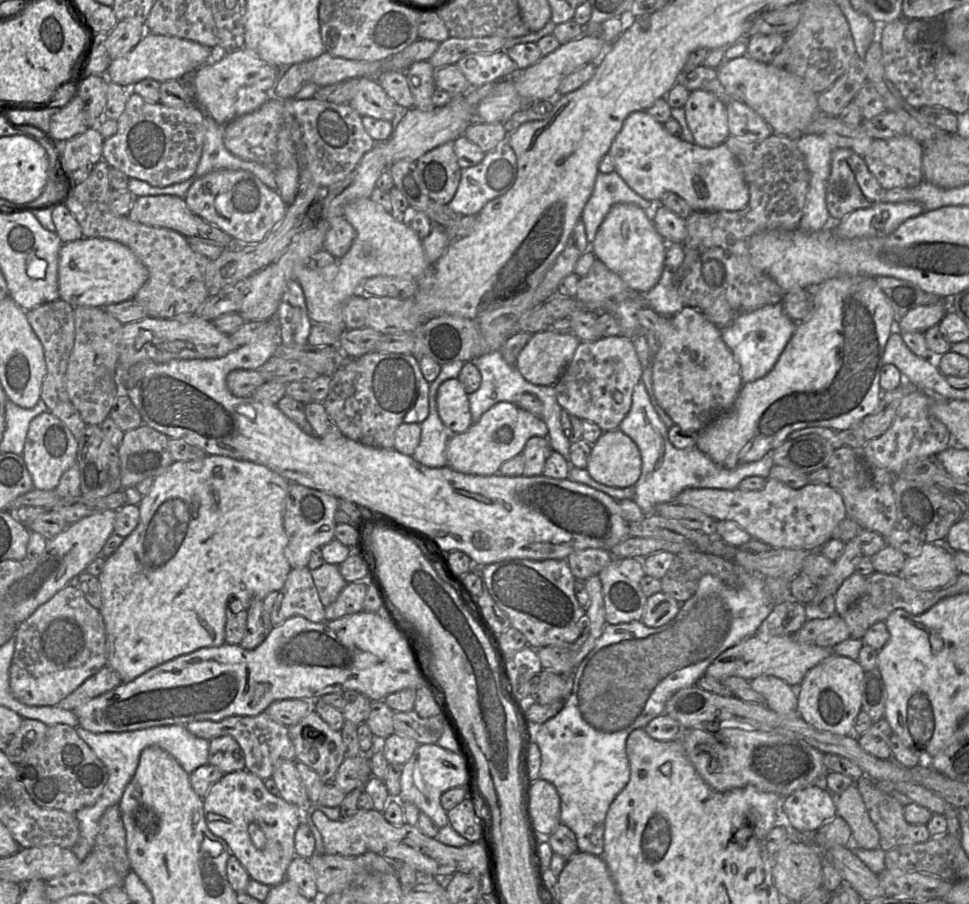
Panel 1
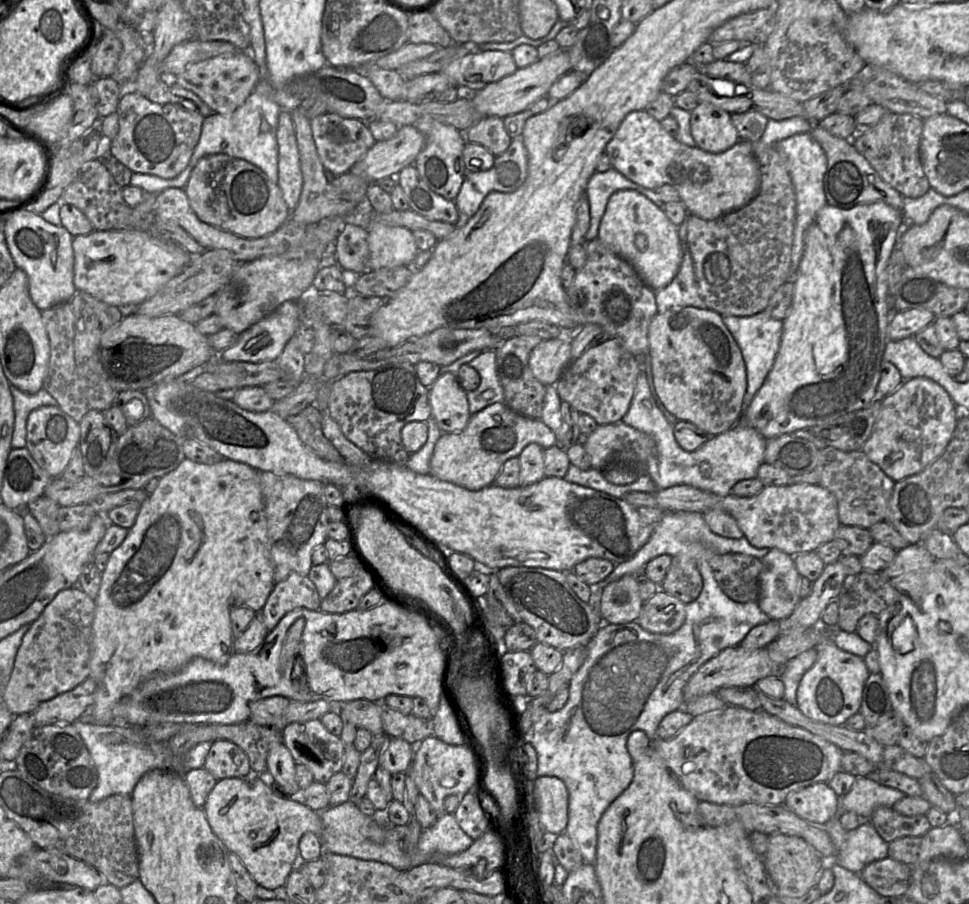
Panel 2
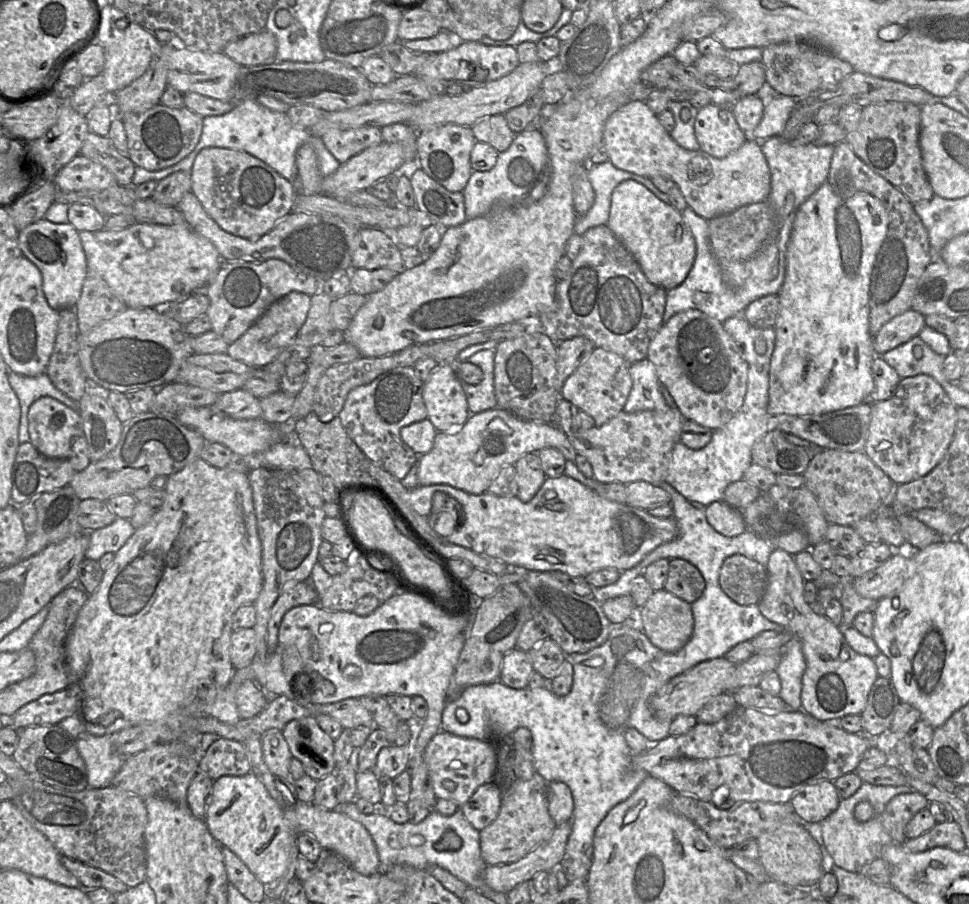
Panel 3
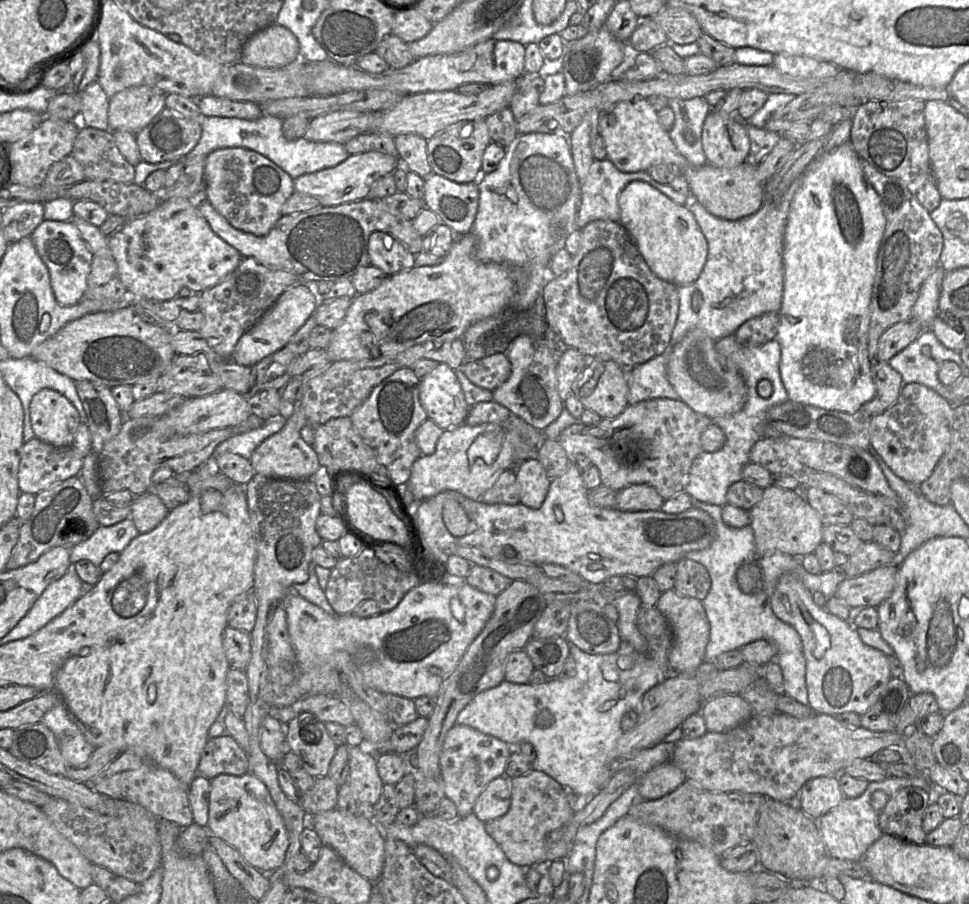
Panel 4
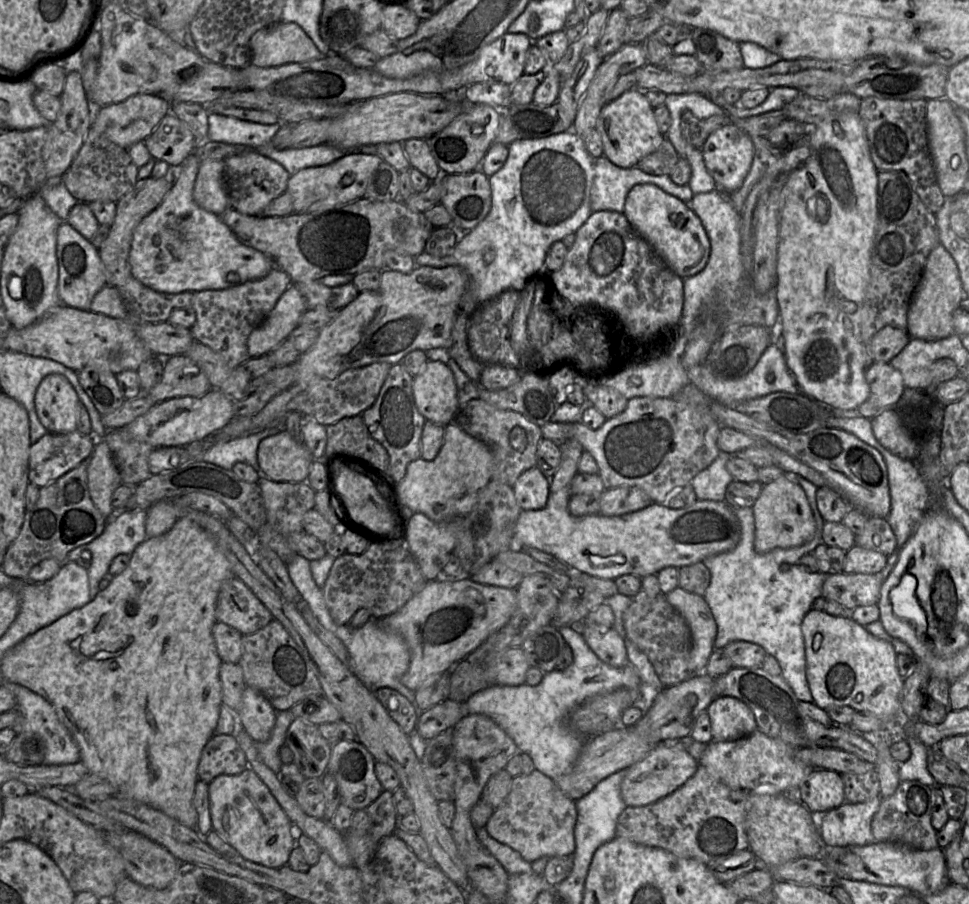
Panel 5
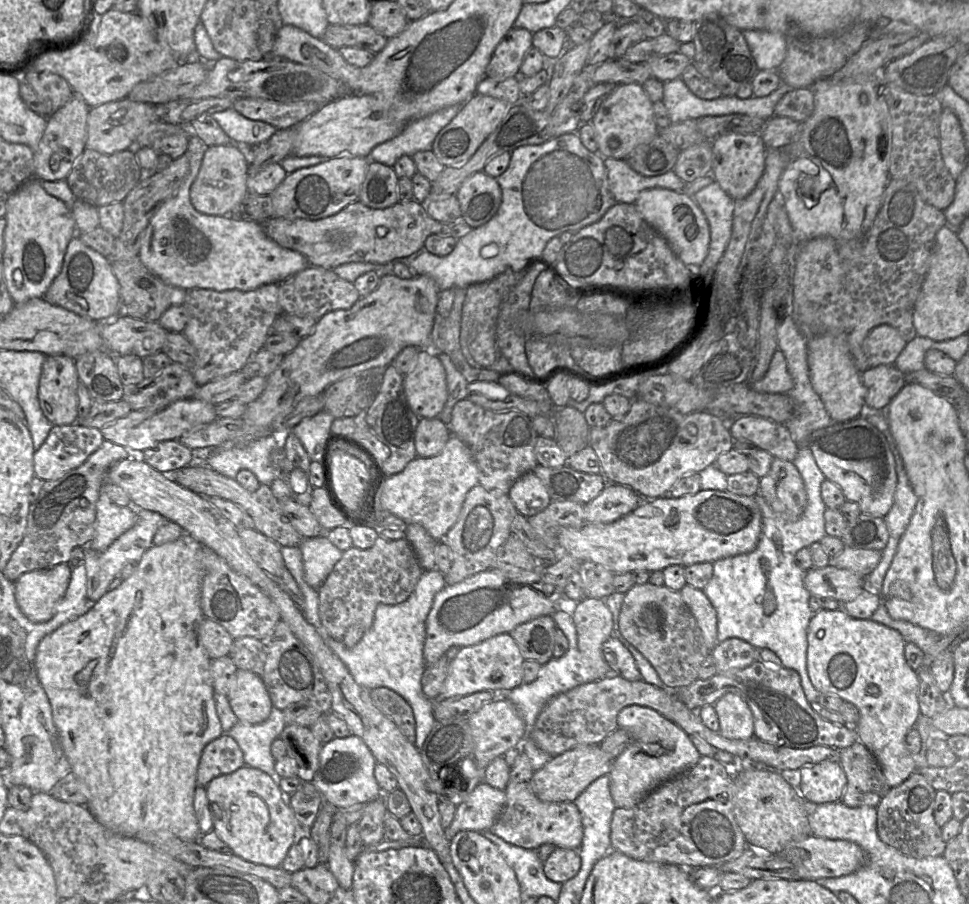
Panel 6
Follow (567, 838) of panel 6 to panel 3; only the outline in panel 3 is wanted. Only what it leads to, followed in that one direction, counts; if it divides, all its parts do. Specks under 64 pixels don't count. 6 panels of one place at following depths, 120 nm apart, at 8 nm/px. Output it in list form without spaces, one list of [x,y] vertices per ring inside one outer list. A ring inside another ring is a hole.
[[[535,773],[530,780],[503,778],[504,792],[497,818],[480,831],[481,857],[487,866],[514,863],[547,841],[557,824],[548,812],[548,782]]]

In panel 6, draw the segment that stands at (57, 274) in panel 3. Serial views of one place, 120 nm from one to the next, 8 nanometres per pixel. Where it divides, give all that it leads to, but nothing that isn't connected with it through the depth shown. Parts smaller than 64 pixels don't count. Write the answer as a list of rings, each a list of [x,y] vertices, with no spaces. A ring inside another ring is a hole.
[[[76,235],[69,241],[61,271],[43,299],[96,322],[111,321],[121,313],[120,286],[111,262]]]

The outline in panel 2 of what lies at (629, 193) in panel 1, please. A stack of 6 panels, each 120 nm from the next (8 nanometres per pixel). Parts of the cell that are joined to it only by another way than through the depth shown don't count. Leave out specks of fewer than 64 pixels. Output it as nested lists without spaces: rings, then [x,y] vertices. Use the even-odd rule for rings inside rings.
[[[613,167],[605,172],[596,171],[590,178],[585,191],[590,206],[590,226],[585,235],[585,242],[598,237],[600,223],[608,202],[611,196],[619,190],[635,190],[660,208],[666,204],[655,190],[630,181]]]

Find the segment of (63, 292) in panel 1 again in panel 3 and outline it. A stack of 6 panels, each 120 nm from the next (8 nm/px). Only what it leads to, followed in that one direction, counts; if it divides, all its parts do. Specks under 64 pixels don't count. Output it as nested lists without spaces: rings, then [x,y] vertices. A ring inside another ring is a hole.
[[[134,223],[120,230],[79,231],[88,270],[96,271],[131,308],[161,310],[207,286],[223,260],[215,246],[185,224]]]

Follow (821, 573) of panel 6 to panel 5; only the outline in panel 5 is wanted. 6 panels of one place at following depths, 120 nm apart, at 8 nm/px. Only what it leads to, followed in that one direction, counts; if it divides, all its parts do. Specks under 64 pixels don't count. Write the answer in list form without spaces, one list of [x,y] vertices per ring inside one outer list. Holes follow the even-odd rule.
[[[829,572],[822,586],[822,597],[837,601],[852,611],[858,606],[876,604],[883,580],[879,573]]]

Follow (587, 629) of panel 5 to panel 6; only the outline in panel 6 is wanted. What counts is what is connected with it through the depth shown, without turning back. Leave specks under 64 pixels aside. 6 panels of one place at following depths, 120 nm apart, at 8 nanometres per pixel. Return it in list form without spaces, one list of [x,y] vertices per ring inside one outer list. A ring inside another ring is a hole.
[[[612,635],[603,643],[602,655],[617,675],[629,681],[642,680],[634,657],[615,636]]]

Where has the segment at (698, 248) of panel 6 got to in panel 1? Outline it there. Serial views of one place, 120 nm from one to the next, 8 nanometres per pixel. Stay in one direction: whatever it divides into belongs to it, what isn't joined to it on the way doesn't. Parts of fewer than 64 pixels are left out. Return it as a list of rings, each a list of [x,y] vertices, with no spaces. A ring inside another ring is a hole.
[[[619,203],[604,218],[590,249],[598,260],[621,277],[627,287],[647,293],[661,278],[667,246],[644,209],[635,204]]]

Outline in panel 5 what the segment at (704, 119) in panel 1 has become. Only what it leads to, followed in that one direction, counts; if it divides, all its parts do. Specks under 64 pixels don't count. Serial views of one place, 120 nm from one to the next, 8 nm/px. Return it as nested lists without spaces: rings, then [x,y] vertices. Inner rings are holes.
[[[728,123],[709,135],[702,153],[717,189],[733,193],[741,188],[750,170],[754,145],[746,132]]]

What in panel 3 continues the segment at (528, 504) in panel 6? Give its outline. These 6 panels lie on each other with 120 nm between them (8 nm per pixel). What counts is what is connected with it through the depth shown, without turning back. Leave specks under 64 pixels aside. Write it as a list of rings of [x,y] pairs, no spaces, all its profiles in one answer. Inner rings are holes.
[[[527,453],[514,465],[518,485],[517,497],[522,502],[529,502],[546,480],[538,453]]]

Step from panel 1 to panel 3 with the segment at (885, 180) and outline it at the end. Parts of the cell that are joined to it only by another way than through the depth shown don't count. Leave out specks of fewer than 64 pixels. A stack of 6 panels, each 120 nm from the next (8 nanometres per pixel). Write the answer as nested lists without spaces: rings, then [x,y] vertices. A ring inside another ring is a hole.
[[[887,102],[862,108],[857,128],[847,133],[846,141],[853,152],[875,173],[898,188],[913,204],[931,199],[935,193],[923,168],[920,149],[921,107],[910,102]]]

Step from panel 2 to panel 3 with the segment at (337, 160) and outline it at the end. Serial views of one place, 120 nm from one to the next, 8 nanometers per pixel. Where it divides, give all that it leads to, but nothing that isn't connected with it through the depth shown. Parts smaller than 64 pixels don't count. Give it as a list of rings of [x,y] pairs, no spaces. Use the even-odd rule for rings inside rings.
[[[378,127],[334,128],[327,130],[320,137],[326,148],[341,164],[366,148],[383,142],[381,128]]]

